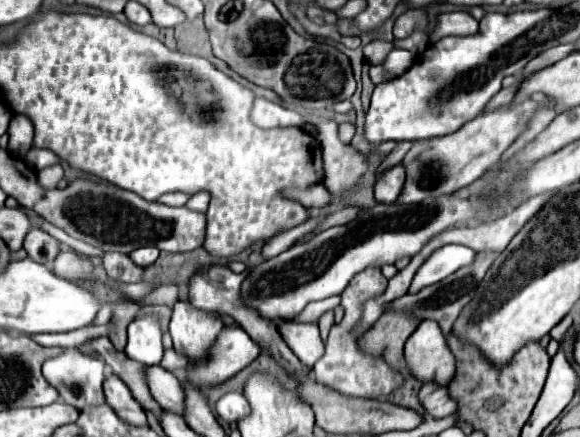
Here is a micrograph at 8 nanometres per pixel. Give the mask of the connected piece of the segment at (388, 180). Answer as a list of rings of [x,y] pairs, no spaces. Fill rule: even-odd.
[[[393,166],[391,170],[387,170],[375,184],[375,200],[377,202],[385,202],[385,204],[393,204],[405,186],[405,170],[403,166]]]

